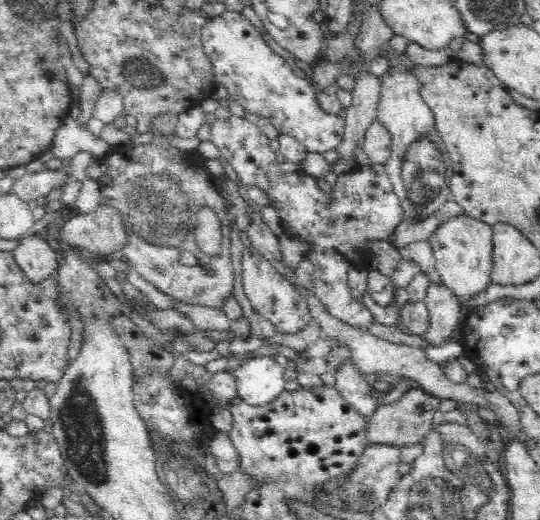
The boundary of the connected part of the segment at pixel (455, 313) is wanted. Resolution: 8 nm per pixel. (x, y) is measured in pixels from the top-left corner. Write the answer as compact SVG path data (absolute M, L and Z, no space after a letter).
M430 281L423 298L430 311L430 330L424 334L430 344L442 345L459 324L460 305L456 295L440 281Z

